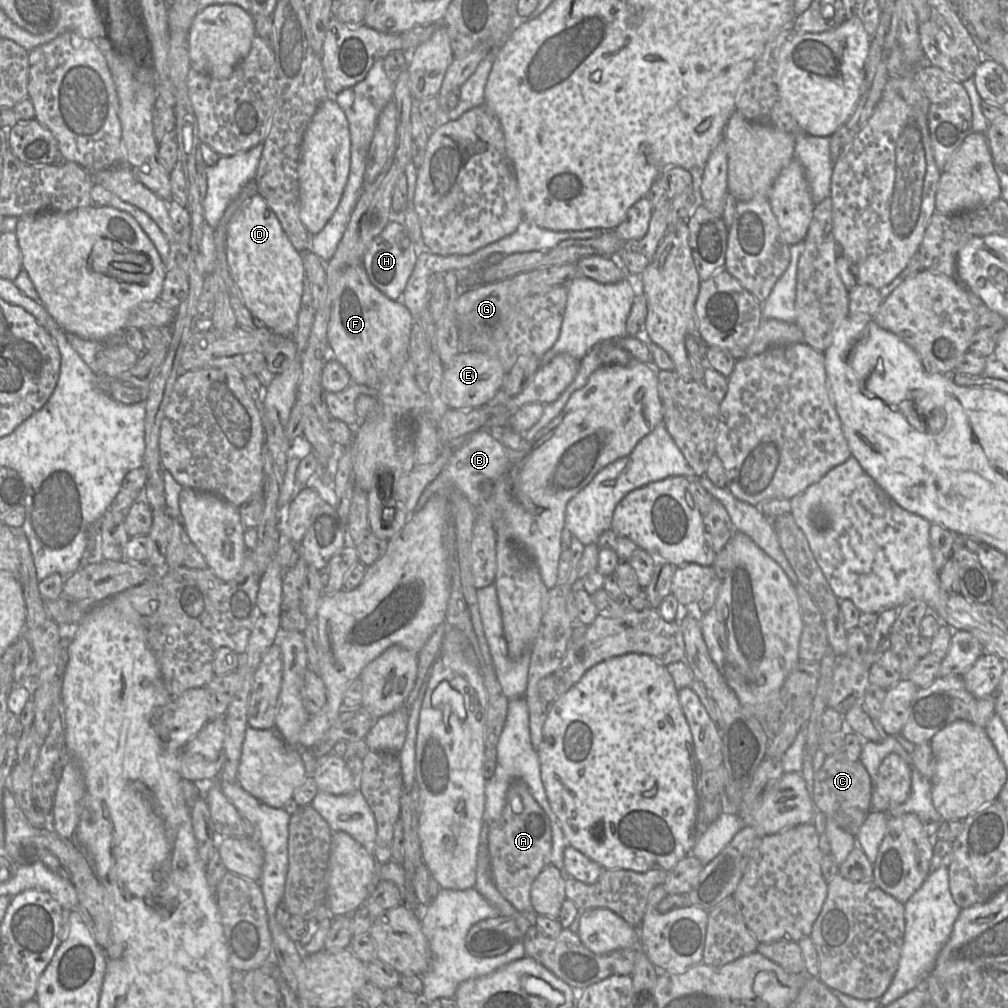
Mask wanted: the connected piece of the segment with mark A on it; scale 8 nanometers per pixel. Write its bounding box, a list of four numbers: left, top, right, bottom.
[487,781,552,918]

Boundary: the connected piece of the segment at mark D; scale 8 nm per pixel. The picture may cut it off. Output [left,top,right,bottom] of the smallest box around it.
[226,195,305,337]

